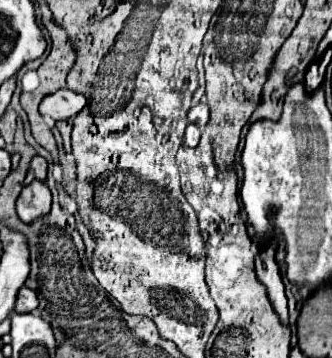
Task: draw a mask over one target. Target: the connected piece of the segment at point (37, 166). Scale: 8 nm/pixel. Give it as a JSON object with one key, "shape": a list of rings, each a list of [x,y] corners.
{"shape":[[[34,156],[30,160],[30,168],[26,172],[26,178],[24,178],[24,184],[30,184],[34,178],[40,178],[40,180],[46,180],[46,170],[48,170],[48,164],[42,156]]]}

